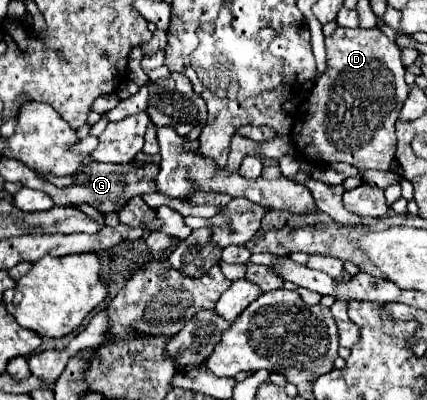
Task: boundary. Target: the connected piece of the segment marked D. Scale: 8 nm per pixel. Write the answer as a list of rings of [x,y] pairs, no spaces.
[[[338,28],[332,36],[326,38],[326,54],[328,54],[328,60],[326,60],[326,72],[316,80],[316,86],[312,88],[310,96],[306,98],[306,102],[298,108],[296,116],[294,116],[294,126],[292,126],[292,140],[294,140],[294,150],[296,150],[296,156],[298,160],[304,160],[304,162],[312,162],[312,164],[336,164],[336,162],[346,162],[346,164],[352,164],[352,166],[358,166],[360,168],[360,174],[364,170],[388,170],[390,168],[390,162],[394,160],[394,152],[396,152],[396,134],[394,134],[394,124],[398,120],[398,114],[400,114],[400,108],[404,104],[404,100],[408,98],[410,94],[410,86],[406,84],[404,80],[404,66],[400,62],[400,48],[388,40],[380,28],[370,28],[370,30],[362,30],[362,28]]]

